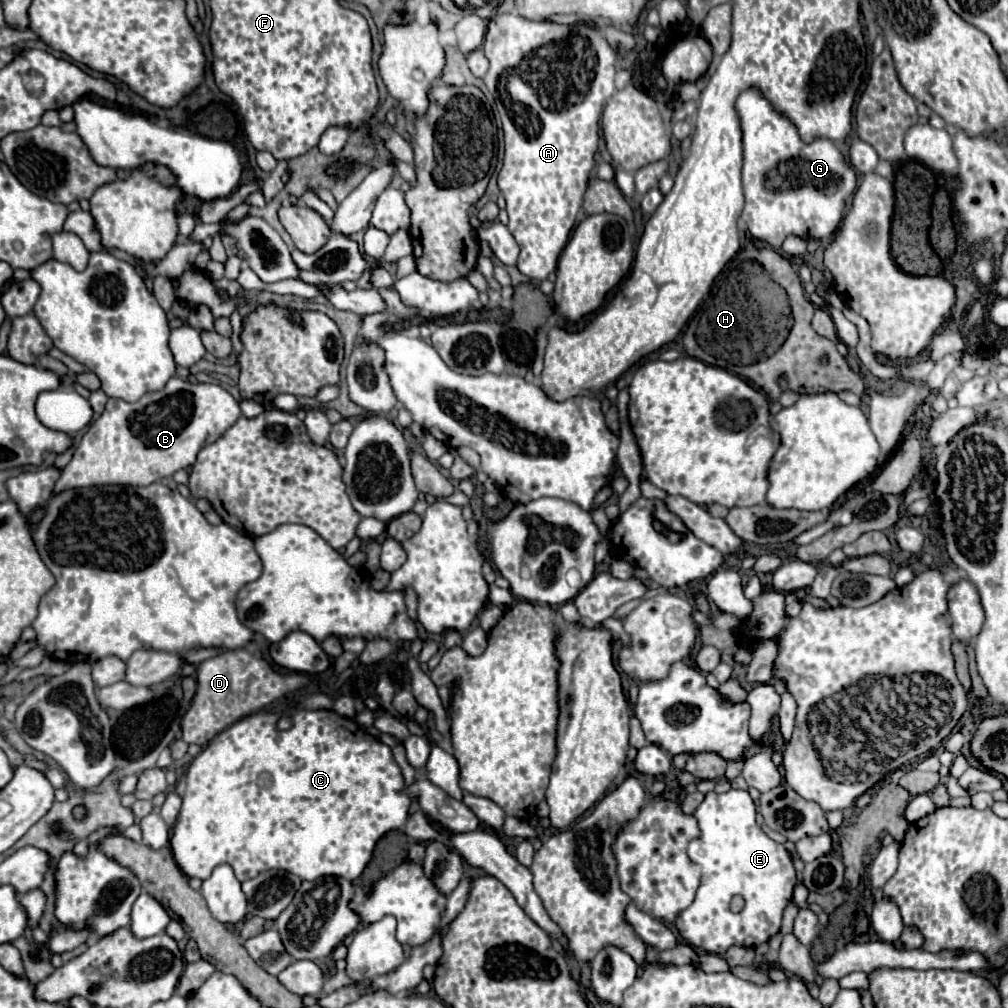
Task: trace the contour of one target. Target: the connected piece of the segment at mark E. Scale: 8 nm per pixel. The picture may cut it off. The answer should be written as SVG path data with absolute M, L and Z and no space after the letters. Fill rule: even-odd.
M730 789L726 793L710 791L706 793L704 801L694 811L694 815L698 819L702 835L700 839L690 843L688 855L694 863L702 867L702 885L696 893L694 903L680 913L676 921L678 931L690 945L700 947L708 953L718 953L718 955L722 955L732 945L756 947L760 943L766 943L772 935L780 931L782 911L792 901L792 891L794 891L794 885L798 883L796 869L792 865L792 859L788 857L788 851L784 849L782 843L776 843L760 829L760 825L756 823L756 805L748 791L742 791L742 789ZM734 895L742 895L746 901L740 913L730 911L730 899Z

